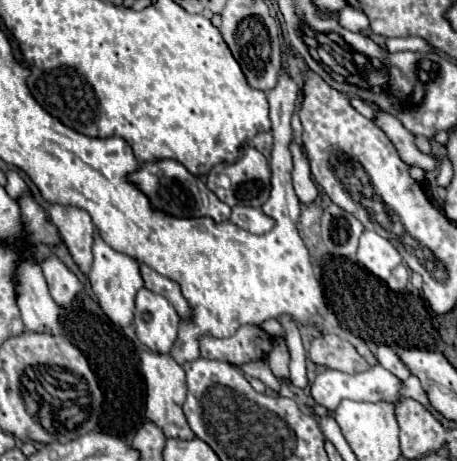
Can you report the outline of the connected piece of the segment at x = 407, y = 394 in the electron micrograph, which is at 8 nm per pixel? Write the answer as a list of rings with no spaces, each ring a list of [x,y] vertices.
[[[410,376],[410,378],[406,380],[406,390],[402,390],[402,398],[414,398],[414,400],[422,402],[424,406],[430,404],[430,402],[428,402],[428,396],[426,396],[426,392],[422,390],[420,380],[418,380],[416,376]]]

